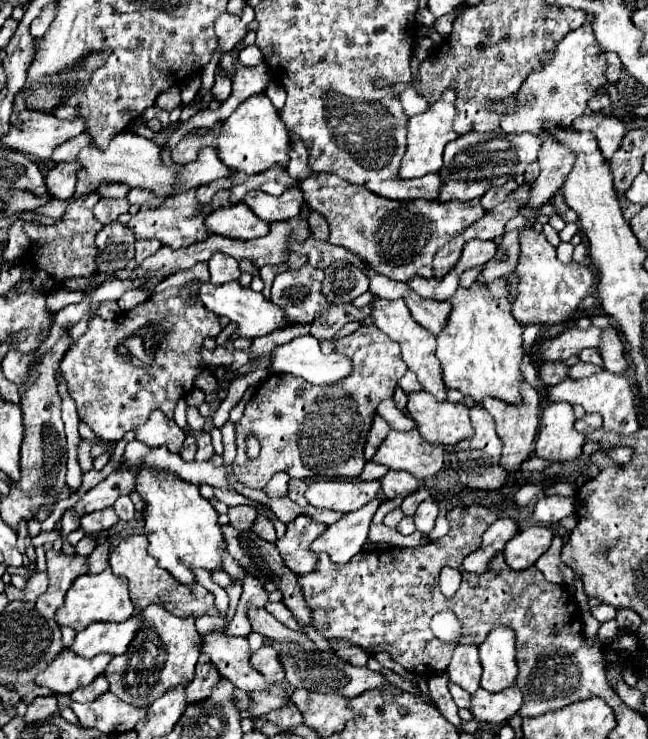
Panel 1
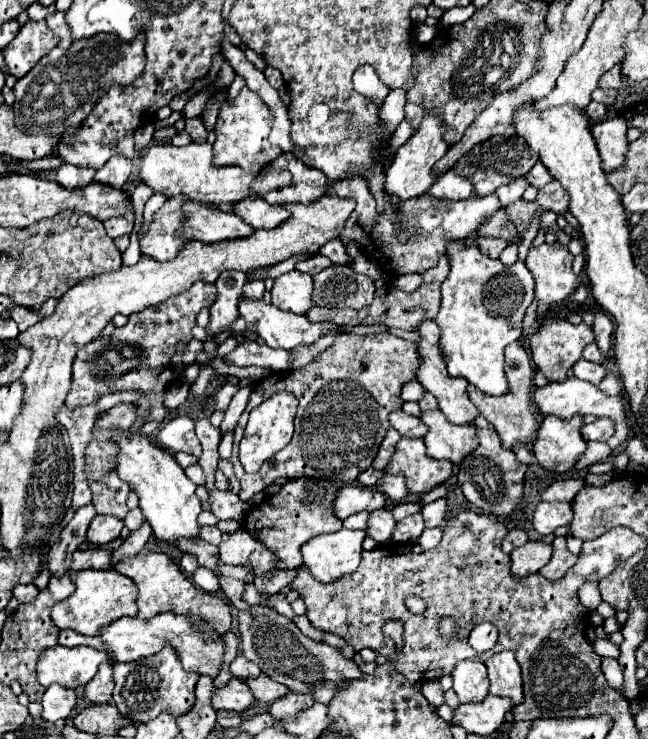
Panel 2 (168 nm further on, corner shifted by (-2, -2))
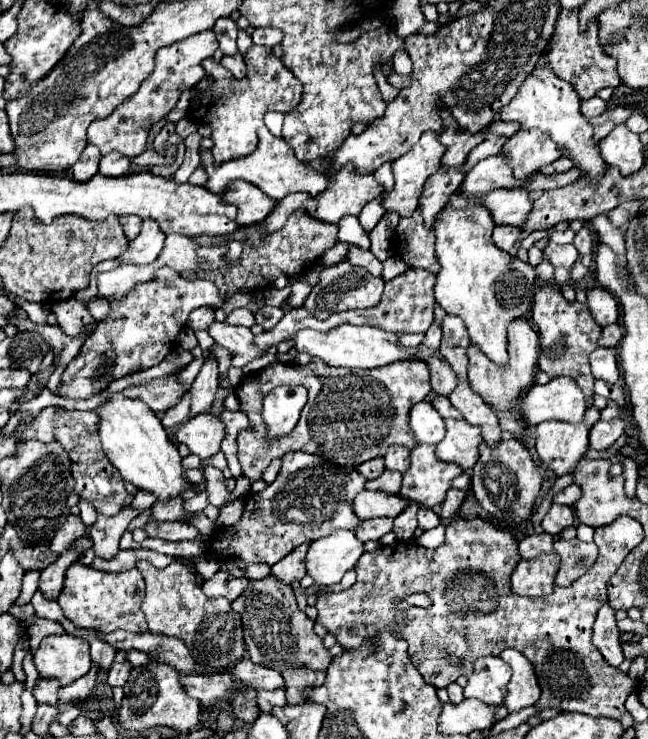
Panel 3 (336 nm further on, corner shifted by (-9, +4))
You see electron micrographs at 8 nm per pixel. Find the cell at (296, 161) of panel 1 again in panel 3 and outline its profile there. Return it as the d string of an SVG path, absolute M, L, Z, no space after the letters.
M219 18L213 26L215 34L217 34L217 40L219 40L219 48L223 50L223 54L227 56L233 56L237 54L237 37L238 28L235 26L235 22L231 18Z

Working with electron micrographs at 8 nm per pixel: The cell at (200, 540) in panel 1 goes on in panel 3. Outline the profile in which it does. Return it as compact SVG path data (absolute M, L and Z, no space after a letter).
M121 392L113 394L107 404L97 408L99 420L99 436L107 458L119 470L125 482L135 484L137 488L151 492L157 500L169 500L181 496L183 502L195 496L193 484L185 478L187 468L181 464L181 456L177 446L167 438L167 432L161 420L139 400L129 400Z

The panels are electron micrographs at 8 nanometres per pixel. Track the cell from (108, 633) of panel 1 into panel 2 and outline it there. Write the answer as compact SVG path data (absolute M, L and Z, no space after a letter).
M160 614L150 620L140 620L140 618L120 618L112 622L110 626L102 628L100 638L112 648L114 658L118 662L134 662L142 660L146 656L152 656L164 648L164 644L170 644L180 658L182 666L186 670L194 670L200 674L208 674L210 678L216 678L220 672L222 664L222 654L224 654L224 640L216 642L216 634L206 636L198 628L190 626L188 616L176 616L176 614Z

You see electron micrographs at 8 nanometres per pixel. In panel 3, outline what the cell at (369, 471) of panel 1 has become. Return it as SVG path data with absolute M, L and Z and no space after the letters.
M373 458L373 460L365 462L365 464L361 464L357 470L359 470L367 480L375 480L375 478L381 476L383 470L385 470L385 466L383 466L383 458Z

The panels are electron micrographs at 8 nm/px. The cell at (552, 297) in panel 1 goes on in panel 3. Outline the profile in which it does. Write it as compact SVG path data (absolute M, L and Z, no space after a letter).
M551 242L547 248L545 248L545 258L553 264L553 268L567 268L571 270L575 266L575 262L581 258L581 254L577 252L577 248L573 244L555 244Z

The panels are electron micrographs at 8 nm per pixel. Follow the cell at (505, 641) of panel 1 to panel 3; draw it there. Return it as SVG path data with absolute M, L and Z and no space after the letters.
M507 648L499 654L503 662L511 666L511 680L507 684L507 694L503 700L503 706L507 706L509 712L517 712L521 708L533 706L539 700L539 686L535 672L531 670L531 662L515 648Z

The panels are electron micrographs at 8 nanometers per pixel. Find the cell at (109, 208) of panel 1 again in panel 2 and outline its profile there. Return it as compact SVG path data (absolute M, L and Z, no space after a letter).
M126 212L124 216L104 220L104 226L106 226L106 232L108 232L112 238L130 234L132 228L134 228L134 214L132 214L132 212Z

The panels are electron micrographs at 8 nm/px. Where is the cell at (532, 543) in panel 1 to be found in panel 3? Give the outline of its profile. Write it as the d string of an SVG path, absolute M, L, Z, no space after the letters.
M547 552L531 560L521 560L511 574L511 590L521 596L551 594L555 586L555 572L559 566L559 554Z

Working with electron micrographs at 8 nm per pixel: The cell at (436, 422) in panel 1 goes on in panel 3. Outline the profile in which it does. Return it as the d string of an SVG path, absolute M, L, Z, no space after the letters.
M445 418L447 434L437 444L437 458L445 462L455 462L463 470L473 468L479 458L479 444L481 444L481 430L467 424L465 420Z

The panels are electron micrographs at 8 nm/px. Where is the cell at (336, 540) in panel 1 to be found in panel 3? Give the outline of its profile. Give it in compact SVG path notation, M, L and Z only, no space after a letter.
M333 530L329 536L323 536L309 546L309 552L305 558L307 574L311 574L317 584L327 584L327 586L337 584L337 582L341 582L341 578L347 570L355 568L355 564L363 552L365 552L363 542L355 536L355 530Z

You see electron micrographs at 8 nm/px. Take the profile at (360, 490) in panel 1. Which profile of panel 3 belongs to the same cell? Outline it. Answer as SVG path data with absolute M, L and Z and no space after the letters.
M363 490L353 500L353 510L359 516L359 520L381 518L381 516L395 518L397 514L401 514L405 506L407 506L405 498L399 498L395 494L385 494L379 490Z

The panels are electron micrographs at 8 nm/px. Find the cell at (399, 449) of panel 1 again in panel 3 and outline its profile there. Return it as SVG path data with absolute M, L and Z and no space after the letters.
M417 444L411 450L411 466L403 474L401 496L421 506L435 508L445 500L445 492L451 488L453 476L459 476L461 472L461 466L441 462L435 456L433 444Z

